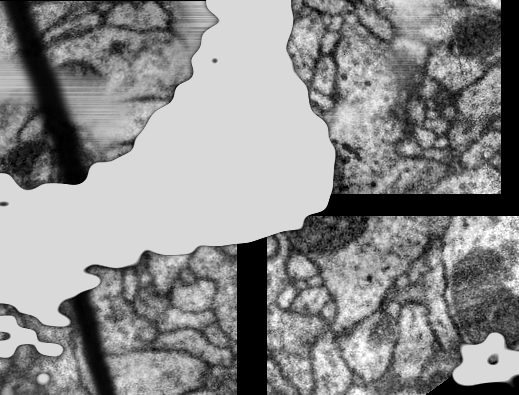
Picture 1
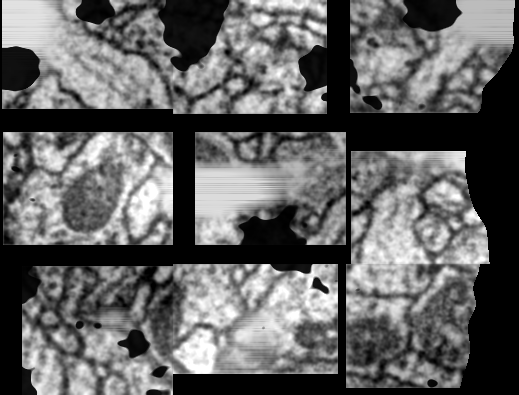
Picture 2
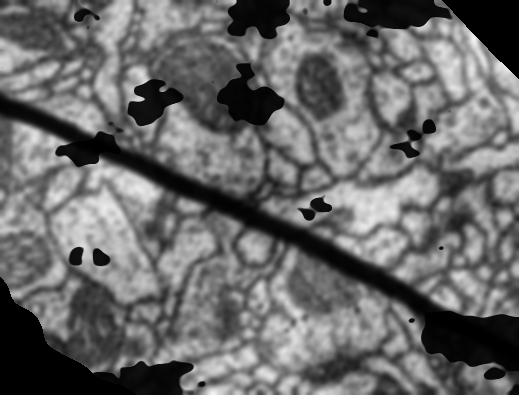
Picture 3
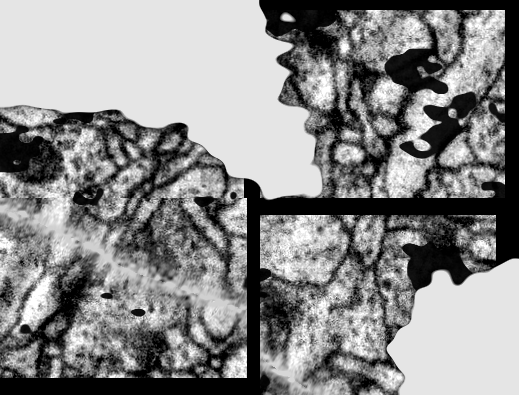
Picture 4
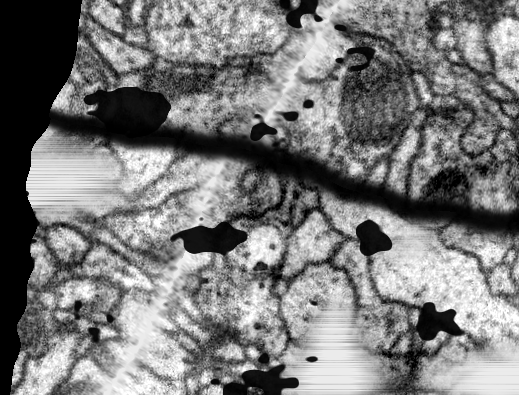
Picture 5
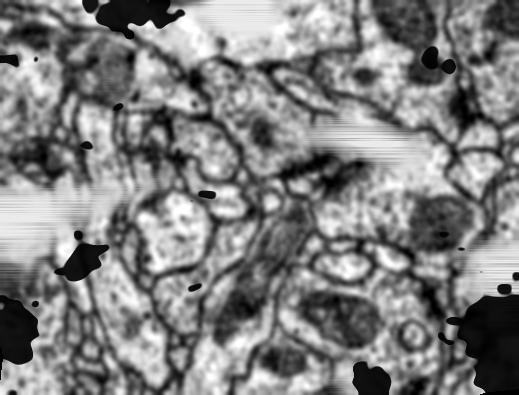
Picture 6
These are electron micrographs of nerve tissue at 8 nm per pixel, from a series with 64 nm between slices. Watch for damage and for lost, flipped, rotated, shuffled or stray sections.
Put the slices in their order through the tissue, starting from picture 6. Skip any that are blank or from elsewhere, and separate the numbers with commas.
6, 2, 5, 4, 3, 1

